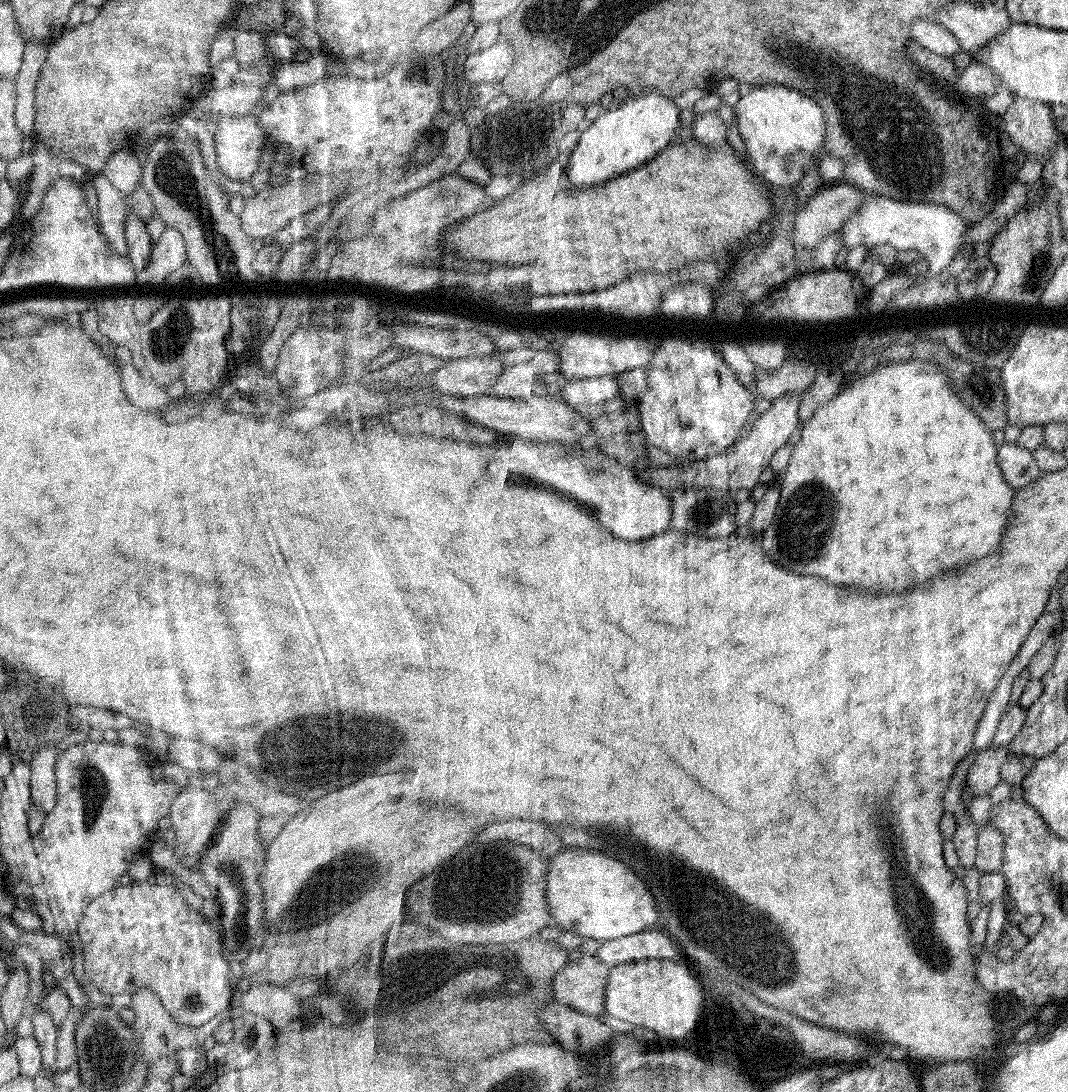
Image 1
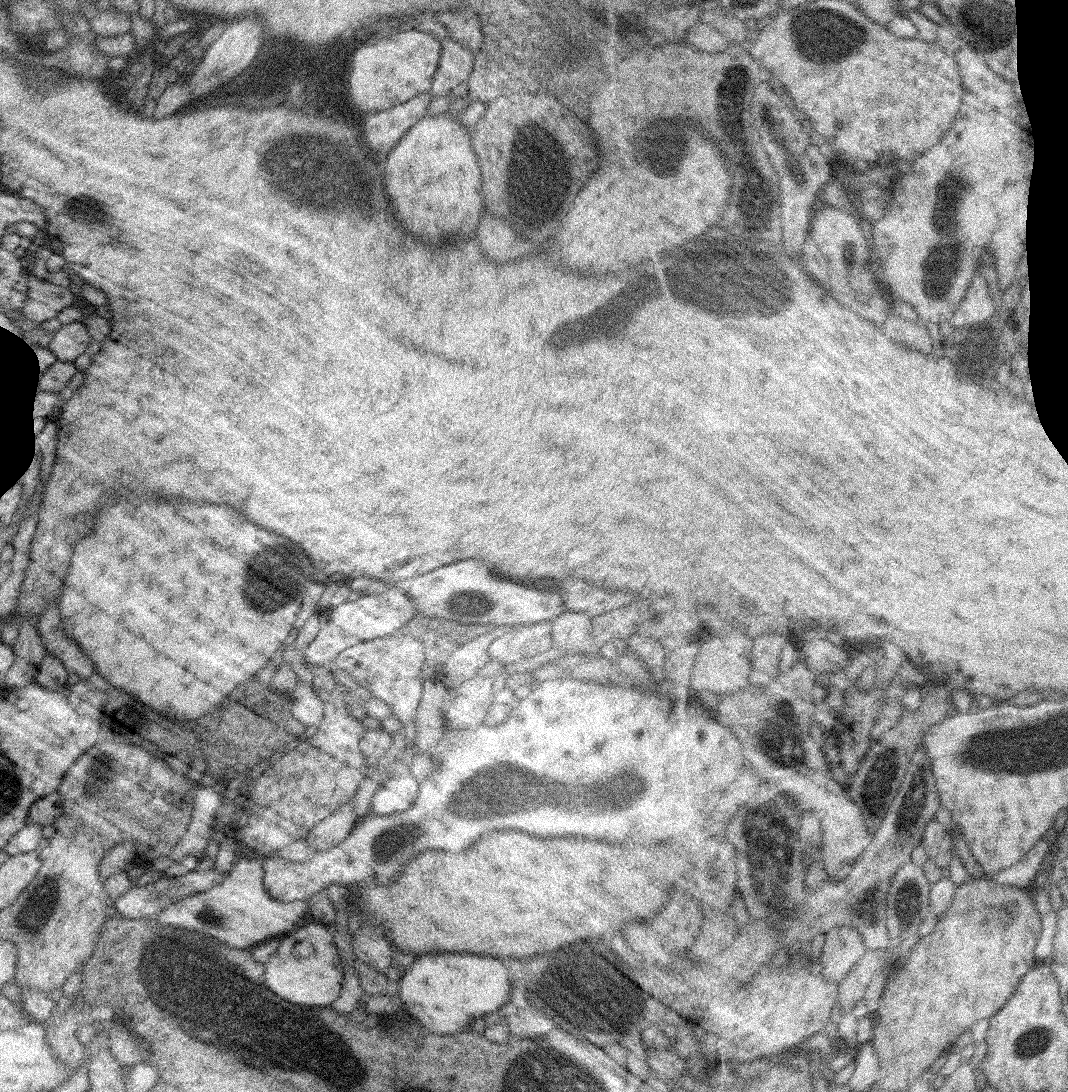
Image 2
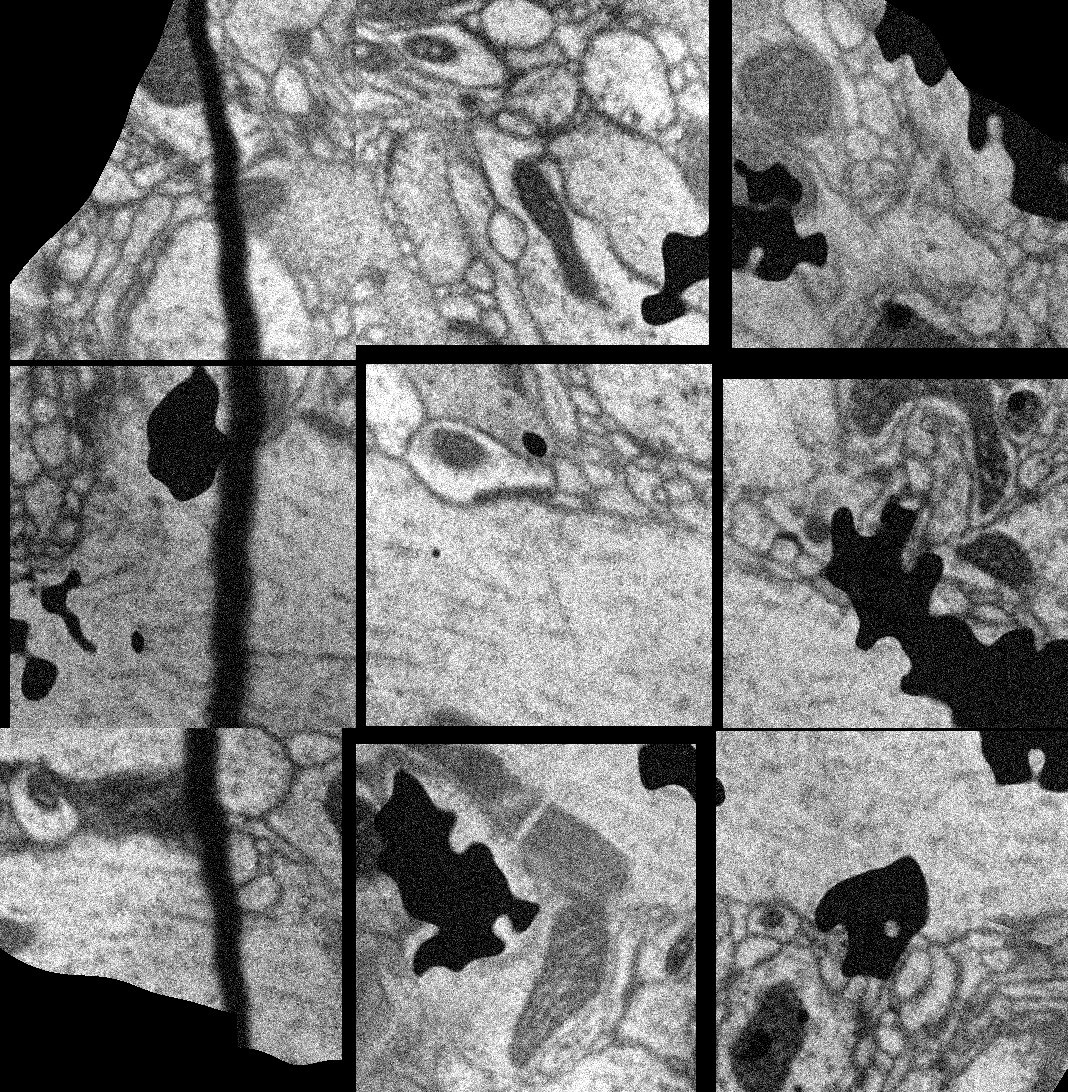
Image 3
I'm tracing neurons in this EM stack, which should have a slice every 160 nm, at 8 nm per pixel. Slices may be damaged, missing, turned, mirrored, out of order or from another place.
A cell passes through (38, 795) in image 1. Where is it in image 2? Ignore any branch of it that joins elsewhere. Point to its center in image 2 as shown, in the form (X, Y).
(979, 303)

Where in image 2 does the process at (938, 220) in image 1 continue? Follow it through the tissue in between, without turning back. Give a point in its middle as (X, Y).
(236, 909)

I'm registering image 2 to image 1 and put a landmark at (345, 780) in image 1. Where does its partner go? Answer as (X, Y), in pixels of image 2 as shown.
(715, 234)

